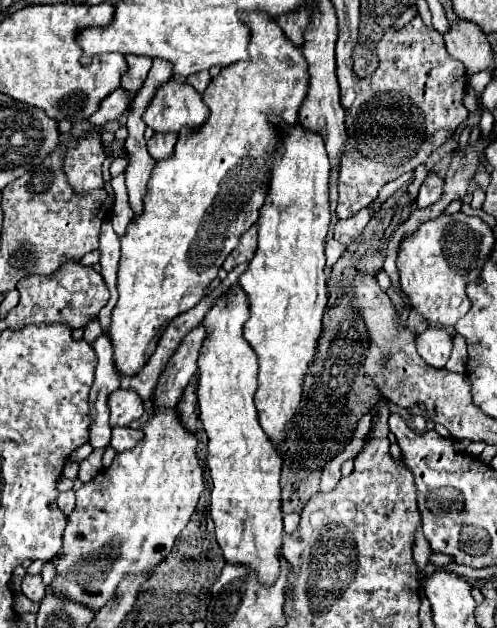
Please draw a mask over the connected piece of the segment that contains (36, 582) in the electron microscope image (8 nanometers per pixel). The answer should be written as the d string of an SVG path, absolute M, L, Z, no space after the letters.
M39 574L37 576L25 576L21 590L31 602L39 602L45 596L45 586L43 586L43 580Z

